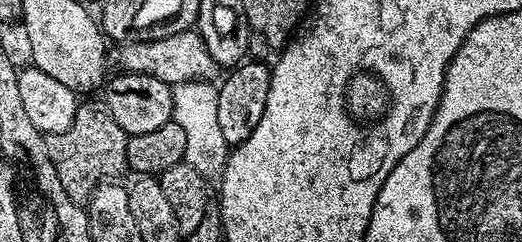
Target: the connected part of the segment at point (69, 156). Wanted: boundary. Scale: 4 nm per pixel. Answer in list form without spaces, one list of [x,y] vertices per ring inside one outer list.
[[[82,100],[75,111],[75,123],[67,127],[67,131],[59,131],[46,136],[47,155],[51,155],[51,163],[55,163],[55,175],[59,175],[59,183],[63,183],[63,191],[71,195],[76,205],[88,206],[91,196],[98,185],[106,179],[117,179],[121,172],[126,172],[127,143],[129,137],[115,123],[111,111],[107,111],[104,100]]]

